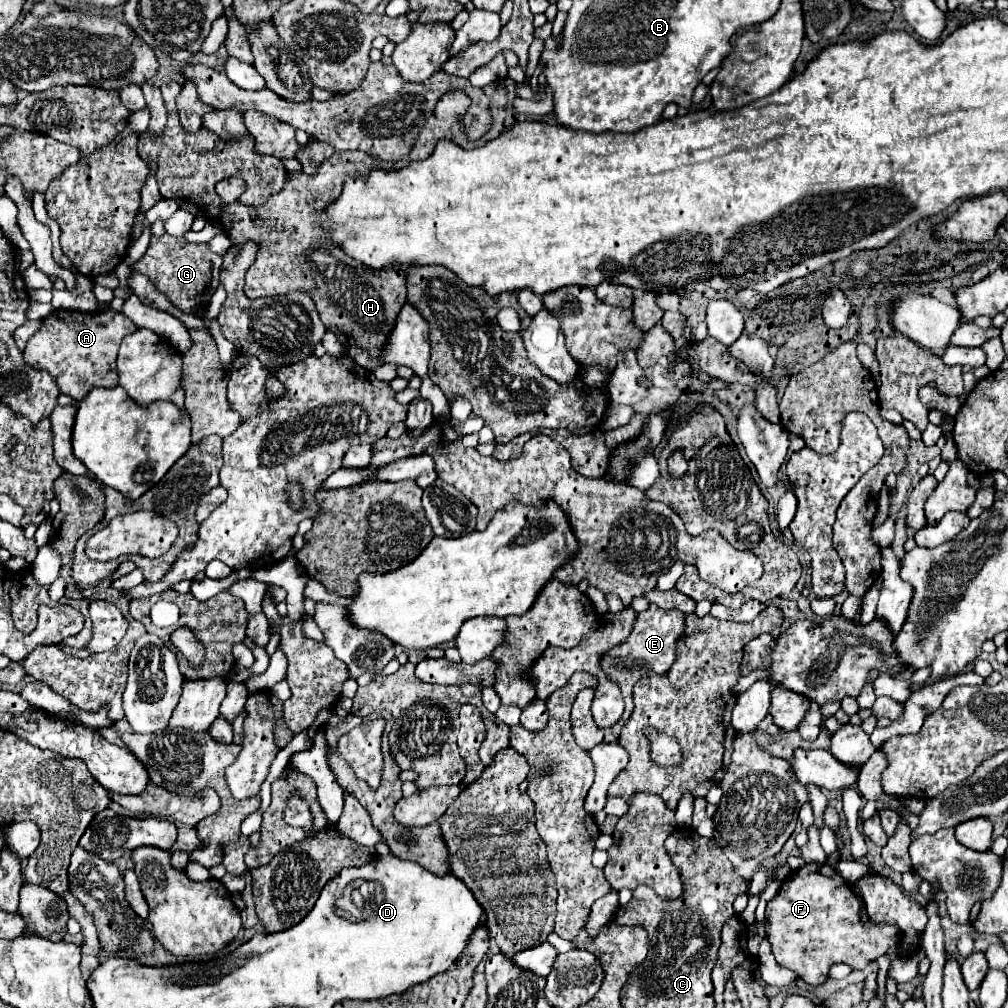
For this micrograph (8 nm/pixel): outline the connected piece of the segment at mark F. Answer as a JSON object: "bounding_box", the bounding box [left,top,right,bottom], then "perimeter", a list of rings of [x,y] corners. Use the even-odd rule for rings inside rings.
{"bounding_box":[767,863,899,985],"perimeter":[[[807,863],[793,871],[767,903],[767,939],[775,961],[809,985],[823,985],[833,963],[865,963],[886,954],[899,941],[895,925],[859,923],[859,899],[827,863]]]}

